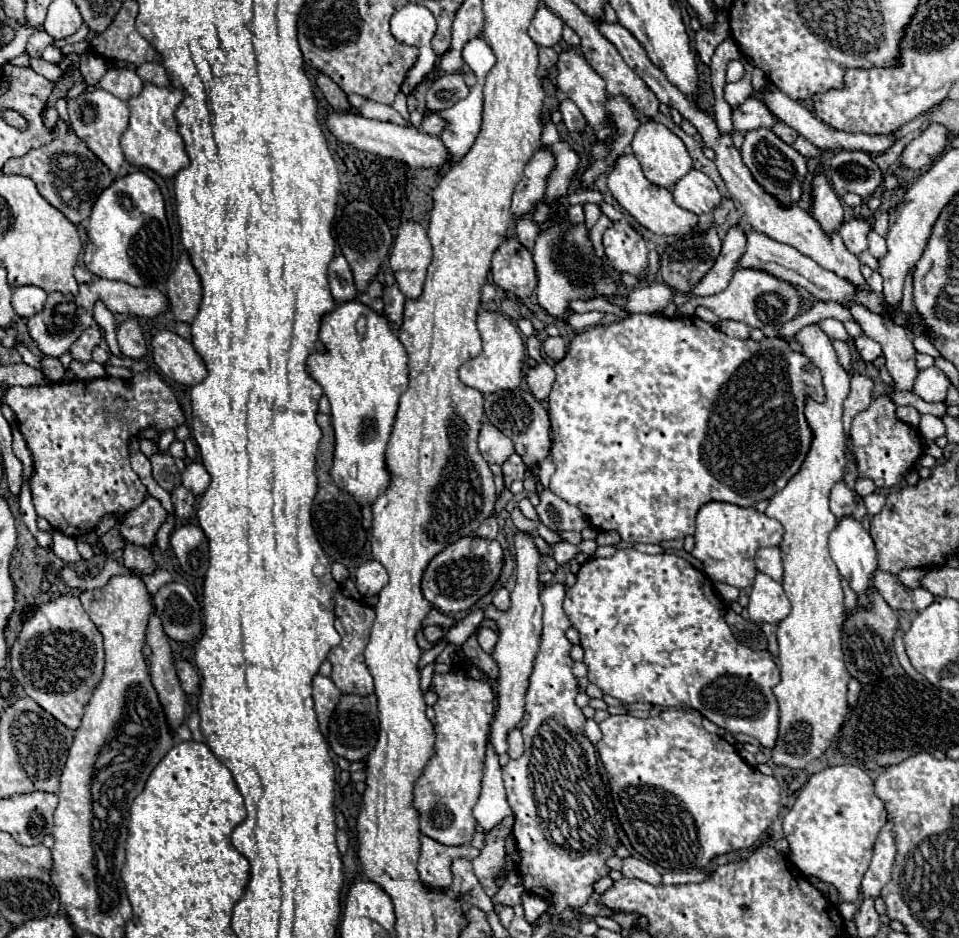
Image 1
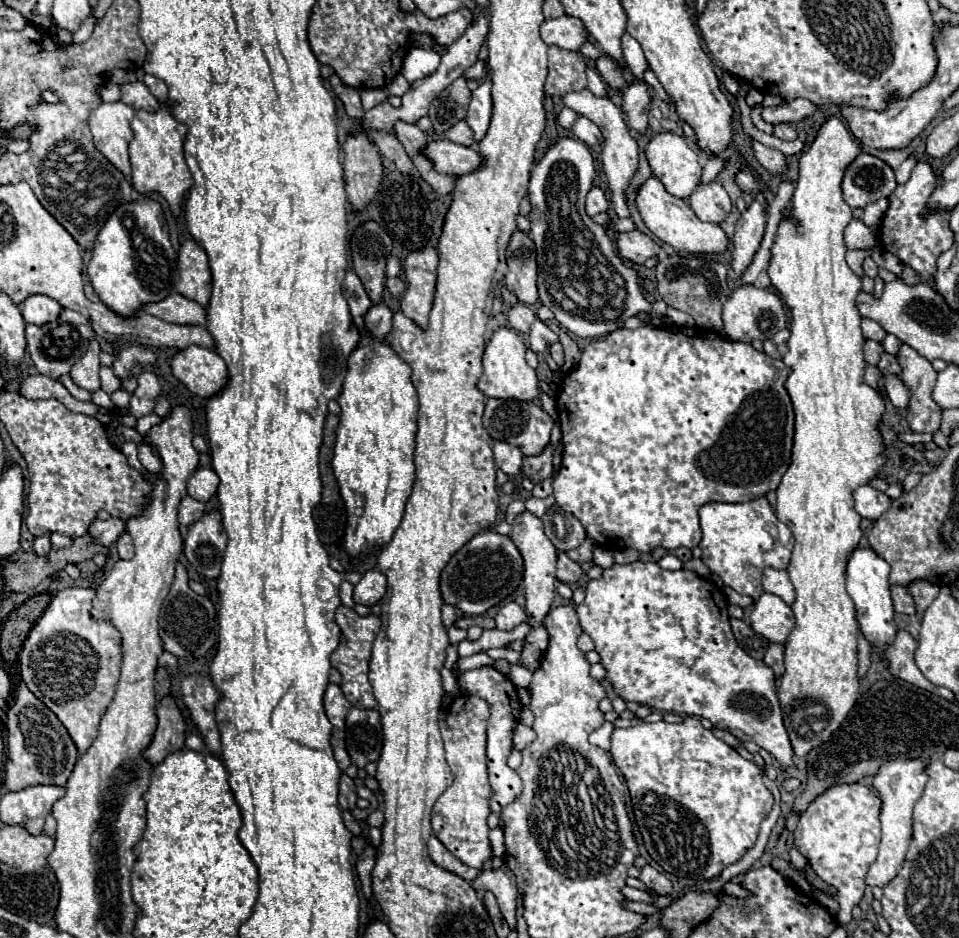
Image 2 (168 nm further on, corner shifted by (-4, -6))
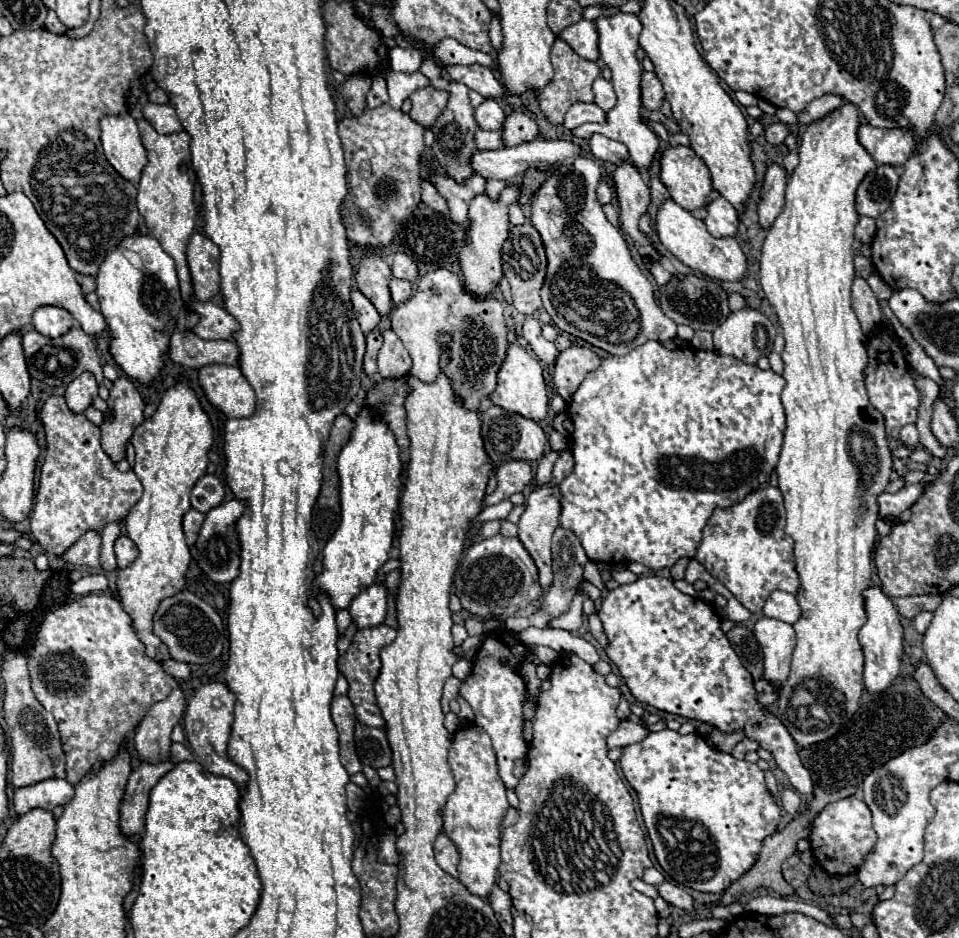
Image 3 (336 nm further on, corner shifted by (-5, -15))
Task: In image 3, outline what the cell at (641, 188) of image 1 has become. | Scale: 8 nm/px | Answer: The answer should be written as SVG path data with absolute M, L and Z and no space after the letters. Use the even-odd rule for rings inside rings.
M671 198L665 200L663 204L659 204L657 216L655 216L655 230L657 230L661 244L691 270L699 270L711 278L729 280L729 282L743 278L743 274L747 270L747 258L741 252L735 238L713 238L707 232L703 220L697 220L691 212L683 210Z

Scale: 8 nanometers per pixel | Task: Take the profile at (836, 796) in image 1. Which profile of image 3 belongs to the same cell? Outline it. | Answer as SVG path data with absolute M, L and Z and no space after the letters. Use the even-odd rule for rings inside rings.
M849 796L845 800L829 804L829 808L823 808L815 816L807 840L811 844L815 860L829 876L847 876L857 872L857 868L861 868L861 864L865 862L865 856L873 852L877 844L877 834L873 832L873 818L869 806L857 796Z

